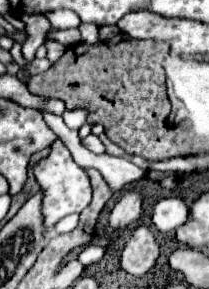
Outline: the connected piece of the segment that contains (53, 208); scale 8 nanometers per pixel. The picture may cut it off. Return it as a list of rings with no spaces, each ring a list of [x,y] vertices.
[[[55,140],[49,154],[45,158],[41,158],[39,162],[35,162],[33,166],[33,174],[35,180],[41,188],[43,200],[41,200],[41,214],[43,214],[43,226],[45,226],[45,236],[53,236],[53,228],[55,224],[73,212],[81,212],[89,202],[91,202],[91,184],[89,178],[85,174],[83,168],[79,168],[75,164],[75,160],[71,158],[69,150],[65,148],[65,144],[61,140]]]

